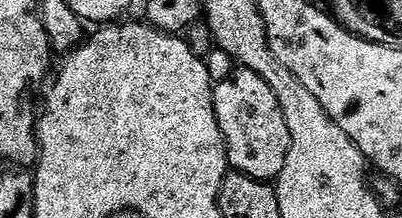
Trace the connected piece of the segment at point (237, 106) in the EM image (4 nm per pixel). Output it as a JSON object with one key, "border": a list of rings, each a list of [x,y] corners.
{"border":[[[239,68],[229,76],[229,80],[218,83],[214,91],[215,115],[223,133],[223,142],[227,145],[228,167],[234,173],[244,174],[253,180],[274,183],[281,168],[285,168],[291,137],[289,124],[285,124],[285,116],[273,88],[269,88],[257,72]]]}

